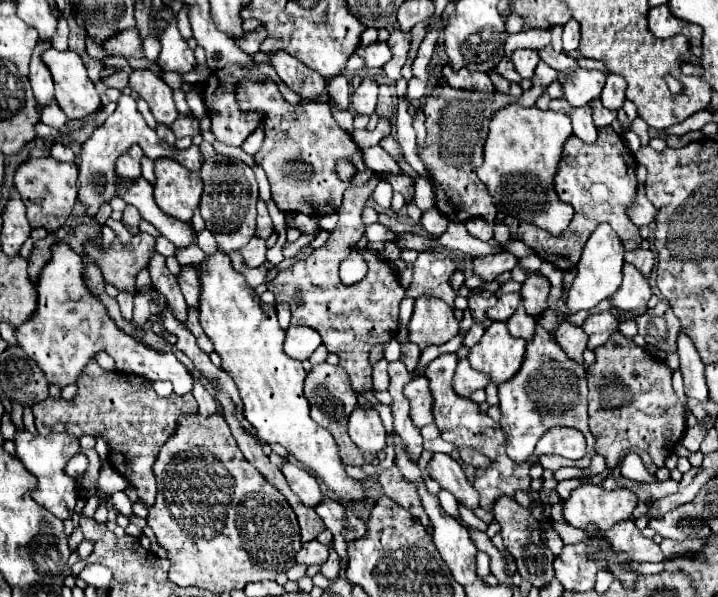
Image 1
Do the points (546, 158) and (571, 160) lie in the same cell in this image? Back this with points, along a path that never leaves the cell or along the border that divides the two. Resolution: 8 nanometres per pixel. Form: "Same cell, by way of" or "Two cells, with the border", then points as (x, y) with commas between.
Two cells, with the border (574, 215), (573, 207), (561, 202), (554, 189), (554, 177), (562, 156), (562, 149), (569, 136), (572, 135)

